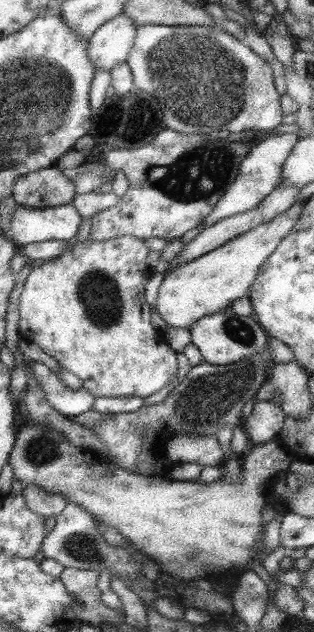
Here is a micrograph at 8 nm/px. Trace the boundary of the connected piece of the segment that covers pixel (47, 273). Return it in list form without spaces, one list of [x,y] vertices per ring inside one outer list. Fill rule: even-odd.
[[[115,236],[114,238],[94,242],[85,240],[77,242],[66,249],[62,254],[49,261],[35,264],[26,277],[22,291],[18,297],[18,333],[23,340],[37,346],[46,356],[54,358],[58,362],[60,369],[76,376],[81,380],[81,388],[89,392],[93,397],[133,397],[146,398],[154,392],[158,392],[162,386],[166,386],[172,376],[177,372],[177,362],[174,353],[162,338],[162,335],[154,330],[150,324],[150,307],[144,301],[143,288],[146,281],[151,276],[153,269],[146,264],[148,249],[144,245],[144,240],[133,236]]]

